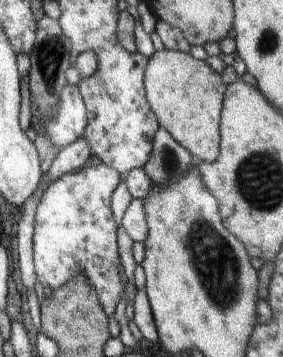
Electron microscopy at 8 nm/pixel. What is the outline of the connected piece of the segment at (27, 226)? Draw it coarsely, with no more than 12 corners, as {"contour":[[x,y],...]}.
{"contour":[[42,182],[22,205],[16,241],[22,283],[38,289],[33,261],[33,224]]}

